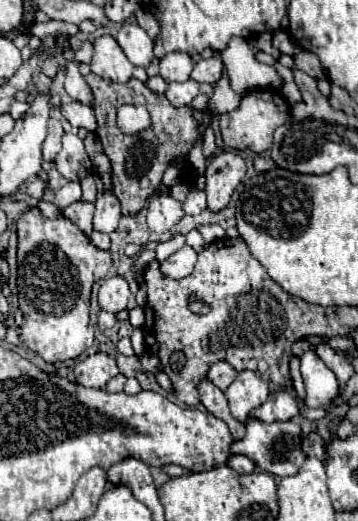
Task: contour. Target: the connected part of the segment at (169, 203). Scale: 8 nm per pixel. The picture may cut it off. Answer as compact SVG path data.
M154 196L148 200L148 226L152 232L168 232L182 216L182 202L172 196Z

